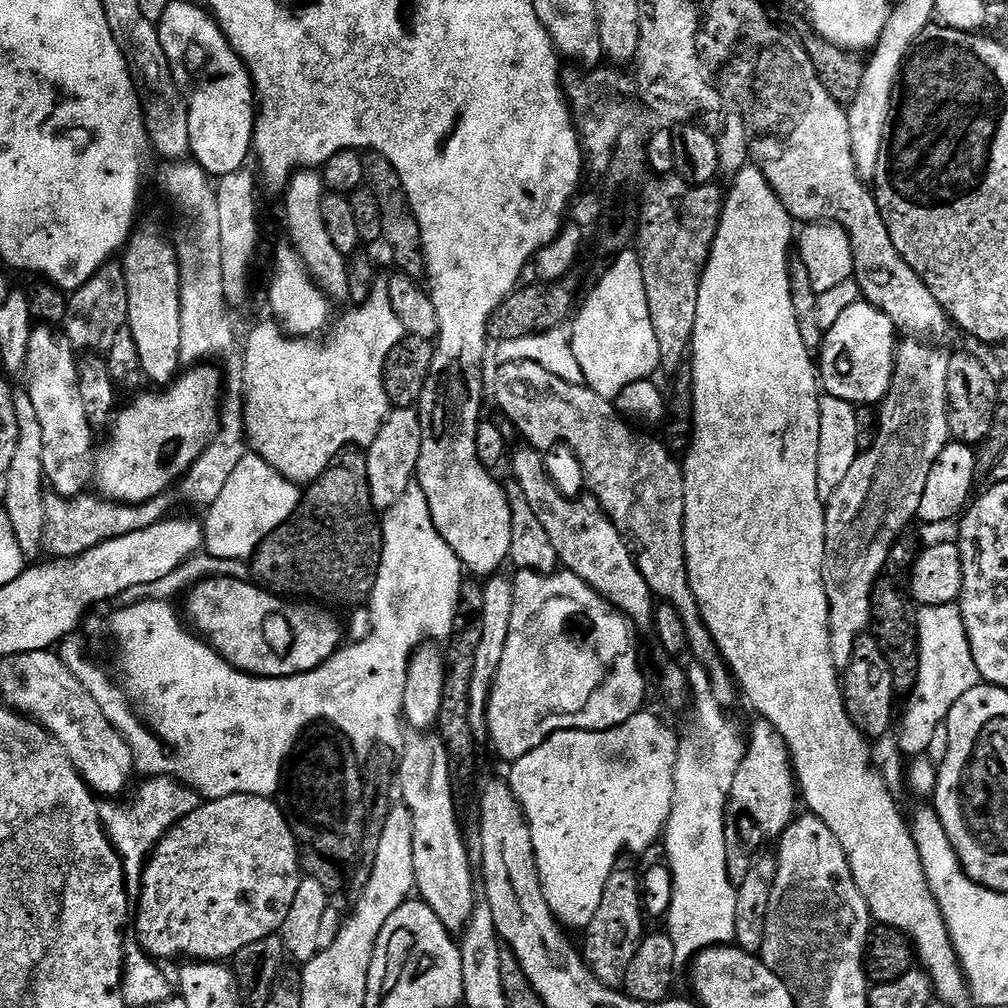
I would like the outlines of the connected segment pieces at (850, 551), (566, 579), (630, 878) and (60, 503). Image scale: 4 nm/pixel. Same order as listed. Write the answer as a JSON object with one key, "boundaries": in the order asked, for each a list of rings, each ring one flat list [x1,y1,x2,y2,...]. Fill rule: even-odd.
{"boundaries":[[[904,338,899,341,896,349,896,370,892,375,892,385,890,390,884,395,880,412,880,429,876,432,876,441,872,445,865,447,857,456,854,466,850,466,850,474,846,474,846,479,842,481,842,486,838,486,838,490,834,490,832,496,827,497,826,507,824,509,824,521,826,522,826,550,824,551,824,585,826,586,826,594,828,595,828,605,830,606,830,644,832,653,834,654,834,662,837,669,847,669,848,663,852,661,852,651,854,650,854,642,858,642,858,638,865,635,869,631,872,623,872,587,876,585,876,579,884,570,884,563,890,554,890,550,894,546,896,537,909,527,908,524,913,519,917,519,920,503,922,502,922,494,926,490,926,478,930,478,930,470,934,467,934,462,938,462,938,454,942,454,942,450,950,442,952,431,948,425,948,391,946,390,946,378,950,374,950,362,948,361,949,353,943,352,940,348,931,348,931,343,921,342,916,338]],[[522,568,515,573,512,580,514,590,514,614,510,618,510,634,506,638,506,650,502,650,502,666,498,666,496,680,492,684,492,697,488,699,488,730,492,736,492,744,496,752,504,760,520,761,530,754,543,740,556,732,569,732,577,728,580,732,605,732,608,728,616,728,635,716,645,707,644,704,644,672,640,669,640,660,636,657,636,648,632,645,630,621,624,613,619,612,613,604,608,603,599,592,582,582,578,574,567,570,557,570,547,574,535,572,533,568]],[[626,864,619,865,611,872,602,892,601,905,588,924,582,943,582,955,585,963,604,985,617,989,624,983,626,971,638,952,646,929,644,929,644,897,640,894,642,882,637,874]],[[53,492,45,495,43,551,46,554,48,552,49,557,75,558,104,541,110,541,160,523,171,513,169,512,170,496,166,494,142,504,126,504,96,496,85,494,78,497,67,497]]]}

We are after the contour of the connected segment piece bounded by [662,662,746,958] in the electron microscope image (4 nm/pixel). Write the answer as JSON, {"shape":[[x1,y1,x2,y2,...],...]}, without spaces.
{"shape":[[693,663,693,668,687,669,688,687,690,689,690,700,692,696,692,712,696,715,696,728,700,731,700,736,704,739,704,757,701,760,693,762,689,768,684,766,677,767,676,777,674,778,674,802,672,803,672,813,668,819,668,827,662,837,662,843,666,853,666,864,670,869,670,899,668,900,668,915,666,917,667,931,670,933,673,942,676,944,676,951,681,957,695,957,697,952,702,952,706,948,713,946,728,946,735,941,736,938,736,890,737,885,733,884,728,866,726,864,726,826,724,825,724,812,728,809,728,799,730,798,730,786,734,786,734,774,738,774,738,766,742,766,742,758,744,757,744,749,746,747,745,737,740,736,740,732,736,729,736,724,727,716,725,705,718,702,718,698,712,689,712,683,708,677,708,670,703,664]]}

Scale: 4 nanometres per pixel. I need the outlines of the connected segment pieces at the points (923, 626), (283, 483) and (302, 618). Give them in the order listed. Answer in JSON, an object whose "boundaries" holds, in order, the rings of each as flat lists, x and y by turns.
{"boundaries":[[[956,604,920,608,916,617,916,638,920,665,904,708,904,725,900,728,899,751,908,758,923,757,936,740,936,727,948,719,950,710,966,690,981,683,980,671,974,662,964,619]],[[255,454,244,455,234,474,226,481,222,494,218,500,206,508,208,517,203,517,204,529,203,551,214,558,238,559,251,561,253,554,264,539,278,526,282,526,292,517,294,510,300,505,301,489,295,483,284,477,274,466,270,465,263,457]],[[212,576,193,585,186,598,188,598,189,616,187,619,190,624,192,619,191,627,205,637,212,636,208,637,212,647,228,663,242,672,248,672,251,676,269,676,270,678,299,676,302,672,309,672,322,666,342,647,342,641,340,641,342,626,340,630,339,622,328,613,331,611,327,607,305,606,300,602,289,602,287,599,277,598,251,579,238,581,228,576]]]}

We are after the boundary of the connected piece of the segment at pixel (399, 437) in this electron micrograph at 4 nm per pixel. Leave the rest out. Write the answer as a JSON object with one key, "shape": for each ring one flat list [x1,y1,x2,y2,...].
{"shape":[[415,407,396,408,386,417,384,424,377,432,372,445,366,448,368,457,368,481,370,482,370,494,372,495,372,504,377,510,387,510,393,508,406,494,408,487,414,482,418,458,422,454,422,422,420,421,419,411]]}

